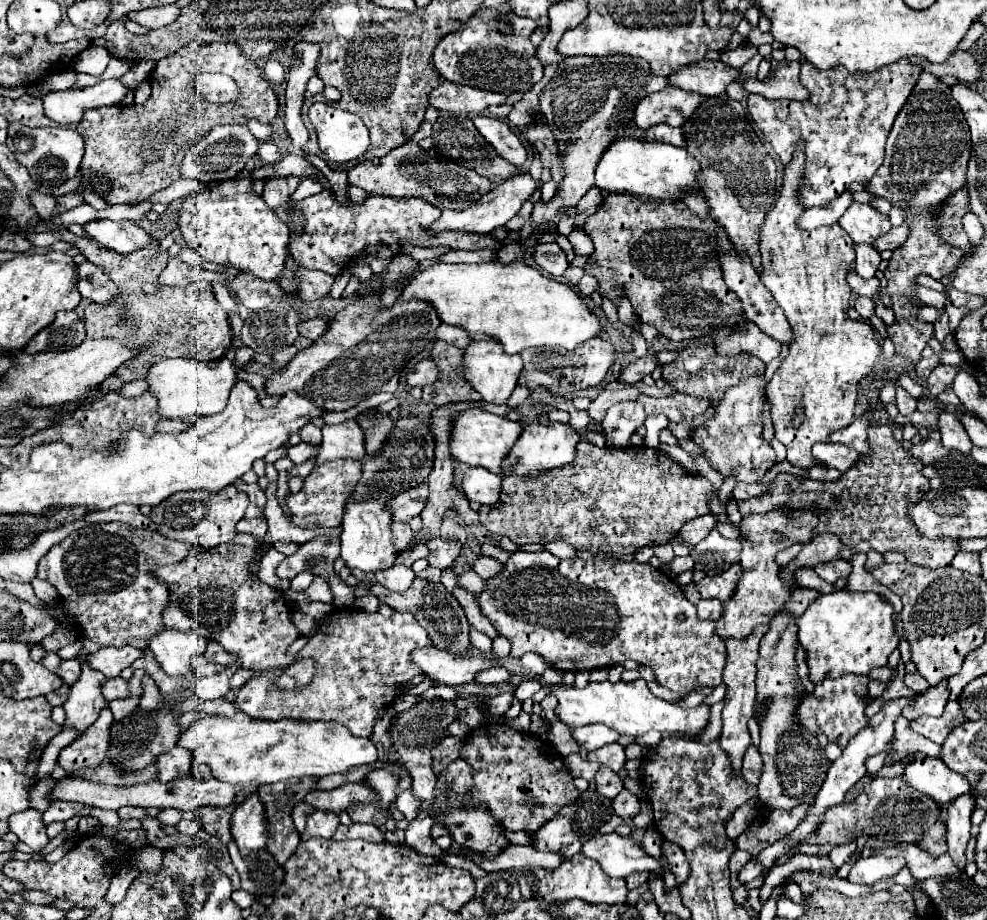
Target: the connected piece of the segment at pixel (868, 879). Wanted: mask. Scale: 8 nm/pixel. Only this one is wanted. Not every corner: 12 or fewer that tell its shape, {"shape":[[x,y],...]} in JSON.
{"shape":[[860,857],[846,879],[868,885],[894,877],[904,857]]}

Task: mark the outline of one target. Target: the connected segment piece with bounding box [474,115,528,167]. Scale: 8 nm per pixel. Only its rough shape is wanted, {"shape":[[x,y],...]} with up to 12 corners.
{"shape":[[474,119],[478,133],[512,165],[526,163],[524,143],[504,121]]}

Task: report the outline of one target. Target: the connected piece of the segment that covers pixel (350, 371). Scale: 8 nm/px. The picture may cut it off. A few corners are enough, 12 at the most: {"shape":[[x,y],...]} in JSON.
{"shape":[[370,293],[264,381],[330,411],[394,393],[440,323]]}

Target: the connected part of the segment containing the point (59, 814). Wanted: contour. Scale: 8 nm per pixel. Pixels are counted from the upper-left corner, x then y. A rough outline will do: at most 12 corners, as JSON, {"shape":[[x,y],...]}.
{"shape":[[52,801],[44,811],[44,825],[86,817],[92,807],[82,803]]}

